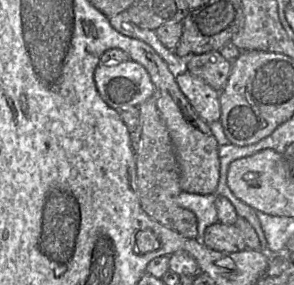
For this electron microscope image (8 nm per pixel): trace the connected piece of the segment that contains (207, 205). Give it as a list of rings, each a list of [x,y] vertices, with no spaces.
[[[181,191],[177,197],[179,206],[192,211],[197,218],[197,241],[202,241],[208,226],[218,222],[216,194],[194,194]]]

